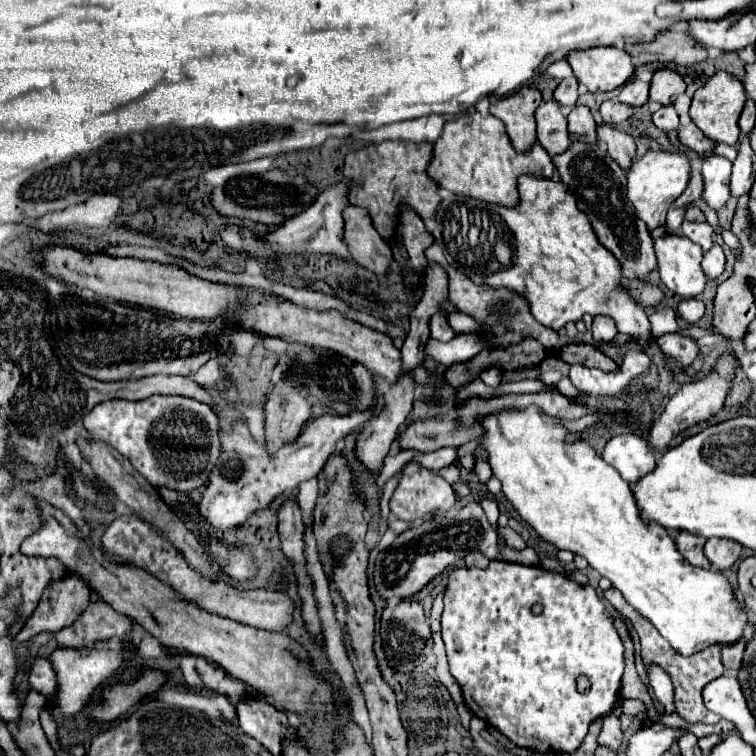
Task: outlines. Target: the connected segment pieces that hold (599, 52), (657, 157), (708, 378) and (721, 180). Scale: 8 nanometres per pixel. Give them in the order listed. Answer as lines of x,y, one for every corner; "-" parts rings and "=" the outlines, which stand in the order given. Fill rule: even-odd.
596,47
592,51
570,51
566,61
570,63
574,77
588,87
588,91
612,91
626,83
634,71
634,65
630,61
630,55
618,47
=
648,151
644,157
634,159
632,167
626,173
626,191
628,199
634,205
636,215
646,223
648,231
662,227
666,221
666,213
670,205
682,195
690,179
690,163
680,153
668,153
668,151
=
722,353
716,361
716,365
702,377
702,379
696,379
692,383
686,383
682,385
668,401
662,417
658,421
652,423
650,427
650,435
648,435
648,445
652,447
654,453
662,451
664,447
668,447
668,443
684,429
696,425
696,423
702,423
702,421
708,421
710,417
714,417
722,407
724,407
724,399
736,379
736,373
738,373
738,363
736,363
736,355
732,353
=
710,155
704,159
702,199
714,211
720,211
722,207
726,207
726,201
730,199
730,187
728,187
730,185
730,171
732,171
732,163
726,157

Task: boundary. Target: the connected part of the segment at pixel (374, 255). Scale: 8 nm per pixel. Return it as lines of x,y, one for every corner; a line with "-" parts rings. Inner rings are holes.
356,205
344,207
344,243
352,259
376,275
384,275
392,259
388,243
372,227
368,211

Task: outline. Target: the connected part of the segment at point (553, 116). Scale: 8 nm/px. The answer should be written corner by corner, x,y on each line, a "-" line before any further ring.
556,101
542,103
536,109
536,137
550,157
568,149
570,139
566,131
566,117
560,113

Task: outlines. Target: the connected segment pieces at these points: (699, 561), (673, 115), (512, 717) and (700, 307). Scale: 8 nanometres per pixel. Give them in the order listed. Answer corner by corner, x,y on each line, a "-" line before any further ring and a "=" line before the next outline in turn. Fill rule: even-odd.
680,531
680,535
676,537
676,547
688,563
702,567
702,569
710,569
710,561
702,553
704,543
706,539
700,539
698,535
688,535
688,531
=
664,105
652,115
652,123
662,131
678,129
678,113
676,113
676,109
672,105
=
492,561
486,569
456,569
450,579
448,579
448,589
444,595
444,613
442,613
442,639
446,645
446,655
448,655
448,665
450,665
450,675
456,679
456,683
462,689
464,695
464,703
466,707
480,717
486,725
498,729
502,735
506,735
512,743
516,743
518,747
526,747
526,749
534,749
540,753
572,753
580,747
584,735
588,733
588,725
602,717
604,713
614,709
614,703
620,697
620,677
624,671
624,647
622,641
612,625
610,615
606,615
604,603
598,599
594,587
586,585
580,587
572,581
568,581
562,573
554,573
554,571
546,571
542,567
528,567
528,565
520,565
520,563
508,563
508,561
-
534,605
542,605
542,611
538,615
532,613
-
584,673
590,679
590,689
586,693
578,693
576,689
576,677
=
695,298
684,299
678,306
678,312
687,322
697,322
704,314
704,303

